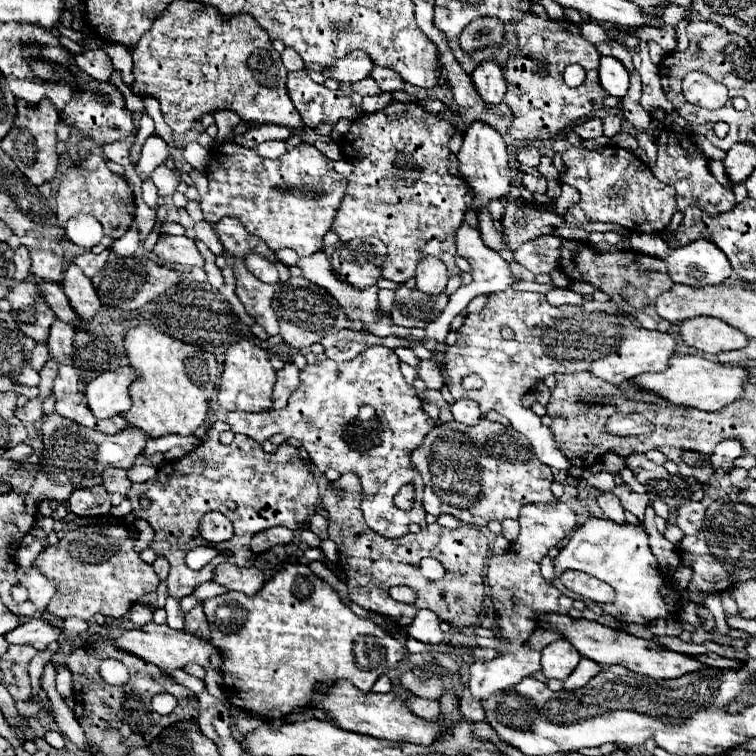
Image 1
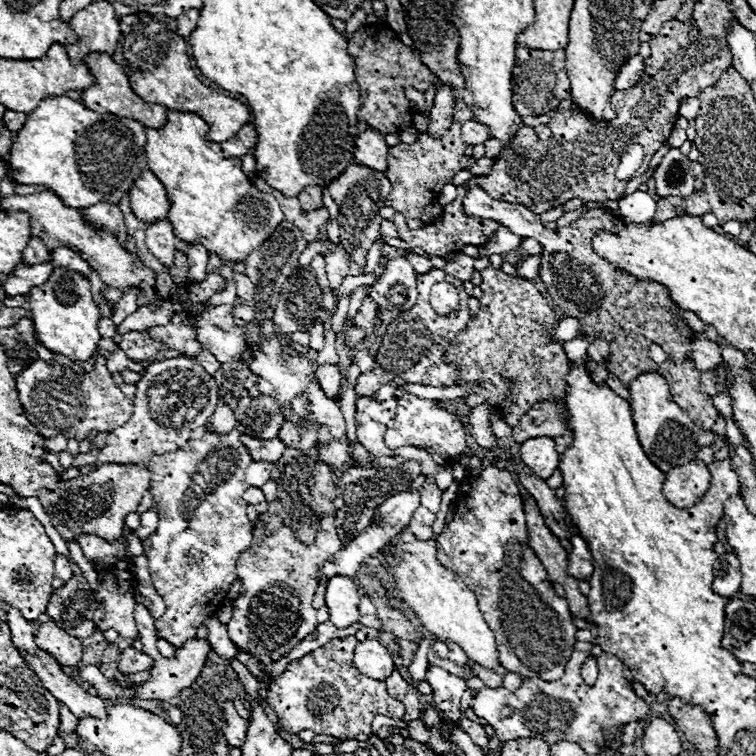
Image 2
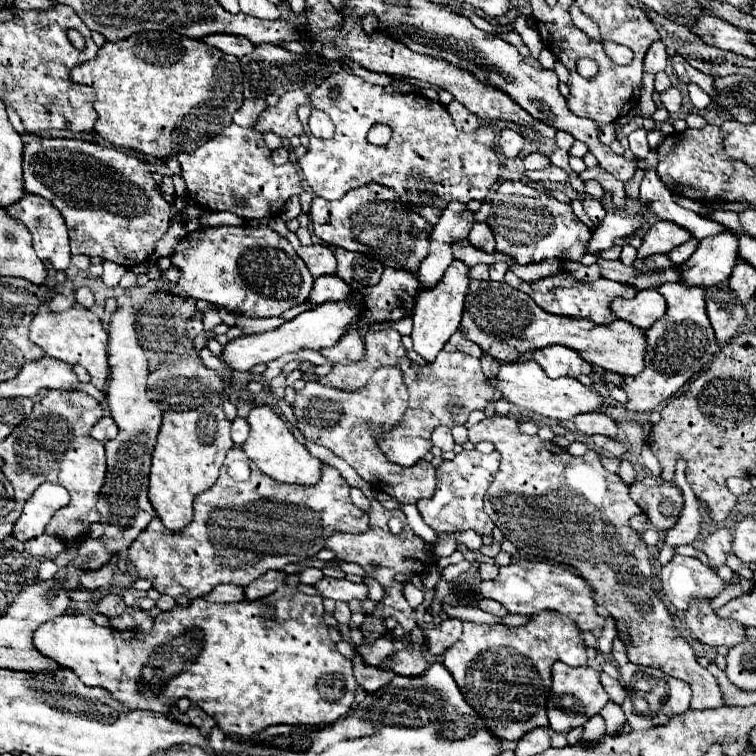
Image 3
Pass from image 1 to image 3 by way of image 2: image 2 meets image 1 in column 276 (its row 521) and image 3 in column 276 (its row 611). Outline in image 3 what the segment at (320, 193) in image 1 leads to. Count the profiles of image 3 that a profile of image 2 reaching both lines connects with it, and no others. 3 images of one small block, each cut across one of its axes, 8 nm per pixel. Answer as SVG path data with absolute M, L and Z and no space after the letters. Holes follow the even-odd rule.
M230 124L222 134L208 140L198 150L180 152L176 158L182 166L182 178L192 202L204 210L232 212L242 220L276 218L280 216L286 200L304 190L296 166L292 162L276 166L262 134L254 128Z

